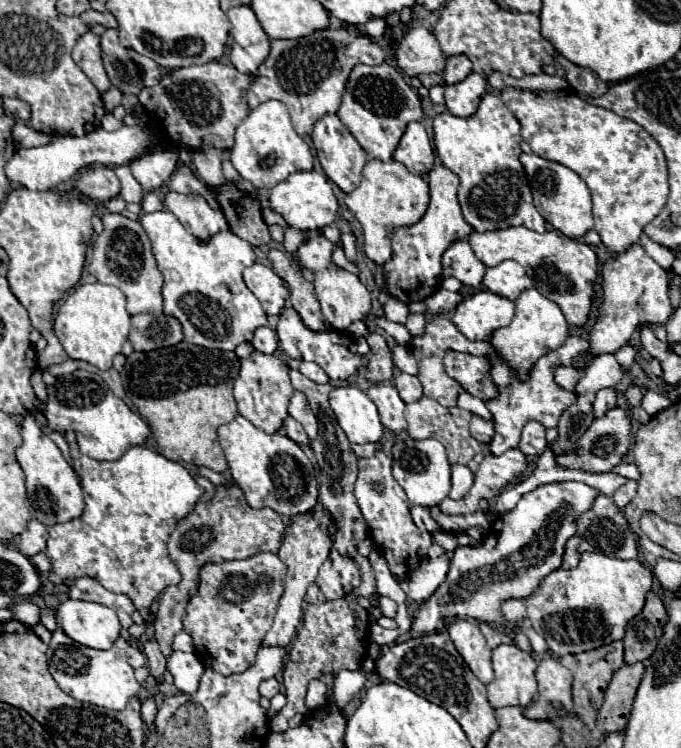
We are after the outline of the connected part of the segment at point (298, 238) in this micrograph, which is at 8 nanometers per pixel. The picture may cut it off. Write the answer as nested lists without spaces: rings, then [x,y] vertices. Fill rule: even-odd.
[[[287,228],[285,230],[285,242],[283,242],[283,246],[285,246],[285,250],[291,256],[297,252],[297,248],[301,246],[301,242],[303,242],[303,232],[301,230],[295,230],[295,228]]]

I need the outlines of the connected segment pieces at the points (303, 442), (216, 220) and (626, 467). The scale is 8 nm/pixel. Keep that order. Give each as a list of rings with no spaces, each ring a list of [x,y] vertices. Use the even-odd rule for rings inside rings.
[[[291,416],[283,422],[283,432],[285,432],[293,442],[297,442],[299,446],[309,446],[309,438],[307,438],[303,426],[301,426],[297,420],[293,420]]]
[[[169,192],[165,198],[165,206],[199,240],[209,240],[213,234],[229,228],[223,212],[211,208],[199,194]]]
[[[619,464],[615,468],[611,468],[611,472],[623,476],[623,478],[629,478],[629,480],[639,480],[641,474],[639,474],[639,468],[635,464]]]

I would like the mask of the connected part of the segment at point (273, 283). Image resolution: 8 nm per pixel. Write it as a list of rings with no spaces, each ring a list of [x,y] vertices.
[[[253,264],[243,270],[247,288],[257,296],[269,316],[277,316],[285,306],[289,290],[285,282],[273,272],[273,268],[263,264]]]

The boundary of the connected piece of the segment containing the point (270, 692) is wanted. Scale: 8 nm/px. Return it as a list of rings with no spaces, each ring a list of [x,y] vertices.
[[[269,678],[269,680],[261,682],[261,686],[259,686],[259,694],[265,696],[265,698],[273,698],[279,690],[281,690],[281,686],[279,686],[279,682],[275,678]]]

